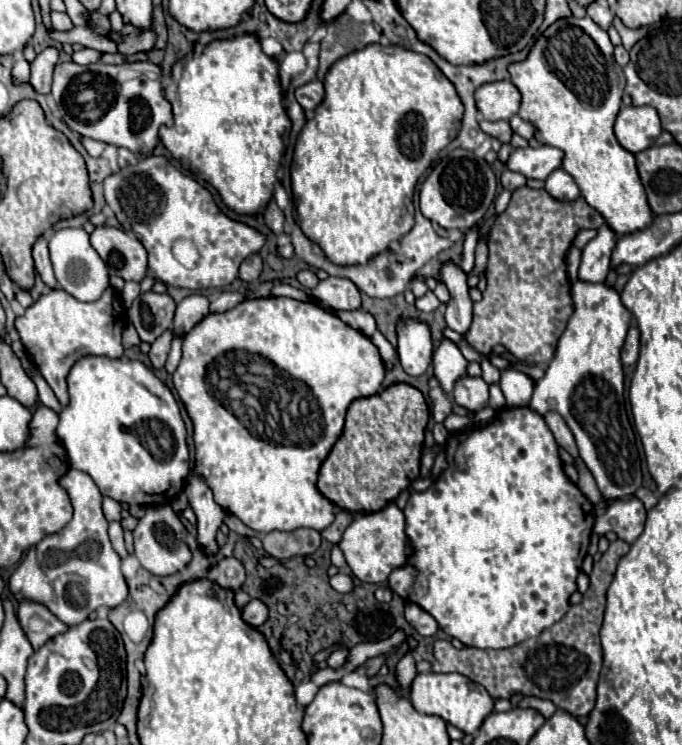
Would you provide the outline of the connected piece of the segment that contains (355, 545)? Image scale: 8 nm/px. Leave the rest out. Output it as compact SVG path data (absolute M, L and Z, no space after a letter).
M391 501L381 511L357 515L353 523L345 529L343 539L339 541L339 547L357 579L365 583L385 583L391 571L403 567L407 561L405 541L407 541L407 535L405 535L403 511Z

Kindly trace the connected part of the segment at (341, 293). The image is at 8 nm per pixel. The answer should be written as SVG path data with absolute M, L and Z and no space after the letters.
M327 277L313 291L323 303L333 307L335 311L355 311L361 309L361 293L355 283L341 277Z

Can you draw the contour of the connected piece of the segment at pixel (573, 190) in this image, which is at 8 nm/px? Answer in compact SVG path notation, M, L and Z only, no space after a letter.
M555 169L547 179L545 179L545 191L549 195L553 195L559 201L575 201L579 197L579 187L573 181L573 177L563 171L563 169Z

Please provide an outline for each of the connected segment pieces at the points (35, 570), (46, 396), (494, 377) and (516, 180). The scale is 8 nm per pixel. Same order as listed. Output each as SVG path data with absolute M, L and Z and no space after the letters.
M67 469L59 479L73 505L73 519L59 531L43 537L31 549L15 573L9 577L9 591L21 601L35 601L45 605L65 625L79 625L91 611L101 605L117 607L127 599L127 583L121 573L121 559L109 543L107 521L101 511L99 487L77 469Z
M39 373L31 375L31 379L33 379L33 381L35 381L35 385L37 385L37 391L39 391L39 401L41 401L43 405L47 405L49 409L53 409L55 413L61 413L61 411L63 411L63 407L59 405L57 397L55 397L55 393L51 391L51 387L47 385L47 381L45 381Z
M483 359L481 361L481 369L483 369L483 379L487 381L487 385L493 385L493 383L499 383L499 375L501 375L501 371L499 369L495 369L487 359Z
M505 169L503 175L501 175L501 185L503 185L505 189L509 189L509 191L515 191L515 189L519 189L519 187L525 187L525 183L527 183L527 179L525 179L521 173L515 173L515 171Z

